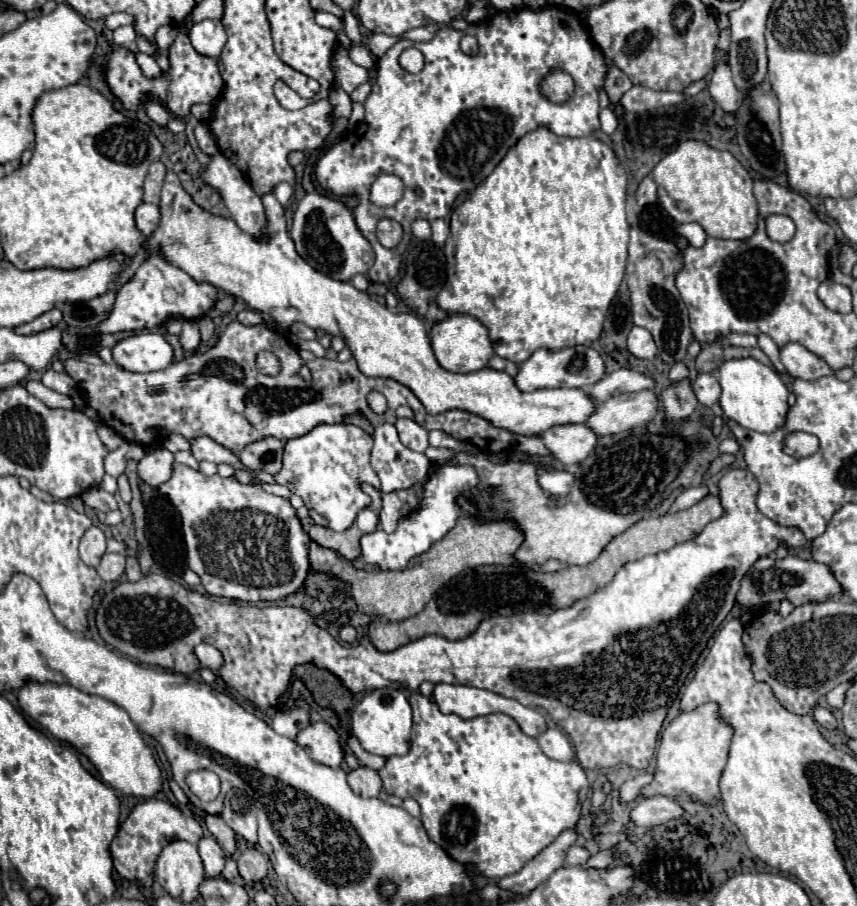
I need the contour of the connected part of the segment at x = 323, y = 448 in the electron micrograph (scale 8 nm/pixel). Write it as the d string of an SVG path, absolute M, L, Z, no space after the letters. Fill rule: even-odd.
M320 424L314 430L310 430L306 436L288 440L284 446L282 456L282 468L274 476L274 480L286 488L290 488L294 494L298 494L306 508L316 510L320 516L324 516L330 522L330 528L336 532L342 532L352 526L358 510L370 506L370 496L362 492L362 484L370 484L374 488L380 488L380 480L370 466L370 452L372 452L372 436L366 434L362 428L354 424Z

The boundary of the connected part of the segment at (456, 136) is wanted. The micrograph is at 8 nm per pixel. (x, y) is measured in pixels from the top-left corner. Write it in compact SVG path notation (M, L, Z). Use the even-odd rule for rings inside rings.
M544 6L542 12L530 12L530 10L524 10L524 8L522 8L522 10L514 10L514 12L498 12L498 14L494 14L494 18L488 16L488 18L484 18L484 20L476 22L476 24L470 24L470 28L468 28L466 32L452 30L450 26L440 26L440 32L438 32L430 42L412 42L412 40L406 40L406 38L398 40L398 42L396 42L382 58L378 58L378 62L376 62L376 82L372 84L374 88L372 88L370 96L368 96L366 102L364 102L364 108L366 108L364 120L358 124L356 132L354 132L352 136L348 136L346 140L340 140L340 142L334 144L332 148L328 148L328 150L318 158L316 170L314 170L316 184L318 184L318 188L320 188L322 192L328 192L328 194L334 196L334 198L354 196L354 198L358 200L358 206L352 210L352 216L354 216L356 226L360 228L362 236L372 244L374 254L376 254L374 266L368 270L370 282L388 284L394 276L398 276L402 252L406 250L406 246L410 244L410 238L412 238L410 224L412 224L414 220L418 220L418 218L424 218L424 220L428 220L428 222L432 222L432 220L436 220L436 218L446 218L446 216L450 214L450 212L446 212L446 210L452 208L452 204L456 202L456 198L458 198L460 194L464 194L464 192L474 190L480 182L484 182L486 176L488 176L488 174L496 168L496 164L504 158L504 154L506 154L524 134L528 134L528 132L532 132L532 130L536 130L536 128L548 128L548 130L552 130L552 132L558 134L558 136L590 136L590 134L594 134L594 132L600 128L600 120L598 120L598 90L604 86L604 76L606 76L604 56L602 56L602 52L596 48L596 44L592 42L586 24L578 18L578 14L568 12L568 10L564 10L562 6ZM464 34L476 36L476 40L478 40L478 54L476 54L476 56L468 56L468 54L464 54L464 52L460 50L460 38L462 38ZM404 48L418 48L418 50L424 54L424 68L422 68L420 74L410 74L410 72L406 72L406 70L400 68L398 56L402 54ZM552 68L560 68L560 70L568 72L568 74L574 78L574 82L576 82L576 92L574 92L574 96L572 96L568 102L564 102L564 104L554 104L554 102L546 100L546 98L540 94L540 80L542 80L544 74L546 74L548 70L552 70ZM380 174L394 174L394 176L402 178L402 182L404 182L404 196L402 196L394 206L390 206L390 208L374 206L374 204L368 200L370 186L372 186L372 182L374 182ZM416 188L420 188L422 196L416 196ZM382 218L396 220L396 222L400 222L402 228L404 228L404 238L402 238L402 242L400 242L396 248L384 248L384 246L376 240L376 224L378 224L378 220L382 220Z

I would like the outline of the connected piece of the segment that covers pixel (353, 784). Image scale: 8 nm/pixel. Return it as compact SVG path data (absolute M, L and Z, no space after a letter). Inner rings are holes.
M360 766L358 770L352 770L348 774L348 784L362 798L378 796L382 790L382 780L380 780L378 772L372 768L364 768L364 766Z

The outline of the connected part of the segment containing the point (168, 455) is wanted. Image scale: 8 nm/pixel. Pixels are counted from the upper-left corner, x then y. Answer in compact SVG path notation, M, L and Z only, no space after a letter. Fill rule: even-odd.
M152 446L146 450L146 456L138 462L138 478L148 486L160 486L172 476L174 454L164 446Z

